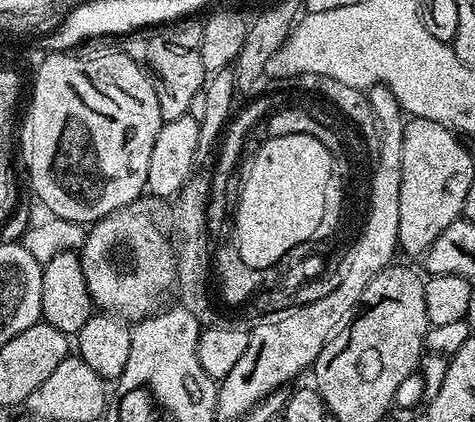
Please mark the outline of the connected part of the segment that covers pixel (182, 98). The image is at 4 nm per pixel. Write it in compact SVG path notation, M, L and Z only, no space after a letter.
M186 18L174 23L139 28L122 37L121 51L154 77L155 93L164 120L181 118L192 111L191 103L205 87L209 73L201 58L203 26L198 19Z

